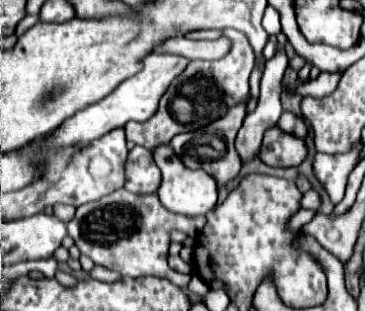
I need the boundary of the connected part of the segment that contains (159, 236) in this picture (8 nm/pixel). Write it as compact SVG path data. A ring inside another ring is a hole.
M118 189L98 201L80 205L72 221L68 221L68 235L80 253L88 255L96 265L104 265L118 271L124 277L154 275L168 279L178 287L186 287L191 275L178 273L168 267L168 245L170 229L178 229L186 235L196 235L202 231L204 217L182 217L180 213L170 213L158 201L158 195L134 195L126 189Z

